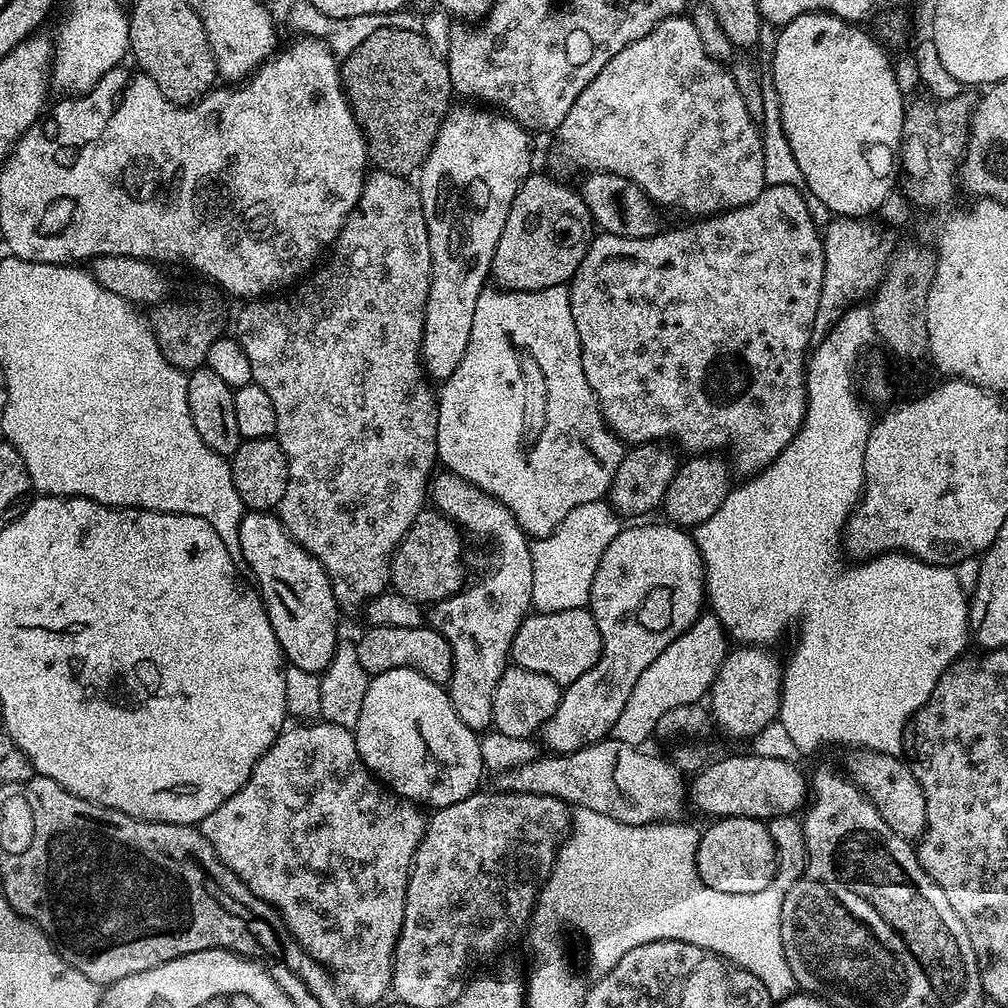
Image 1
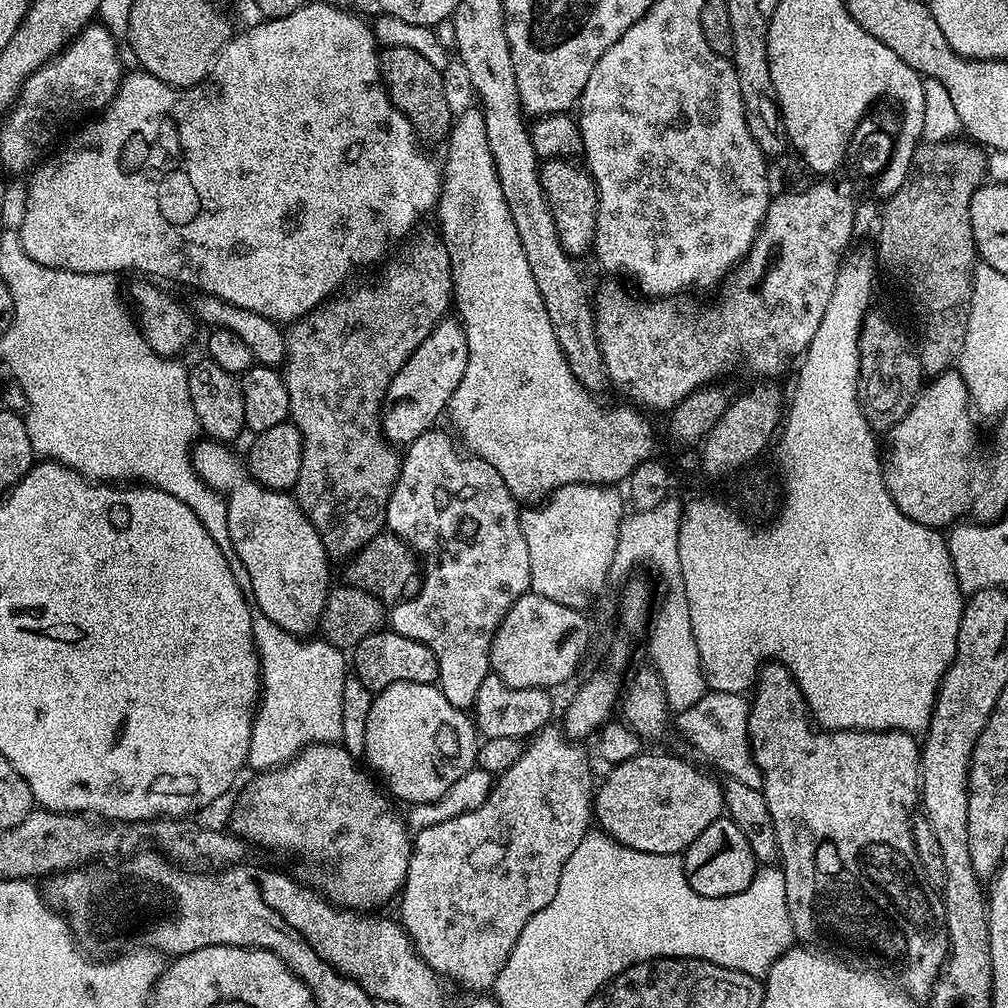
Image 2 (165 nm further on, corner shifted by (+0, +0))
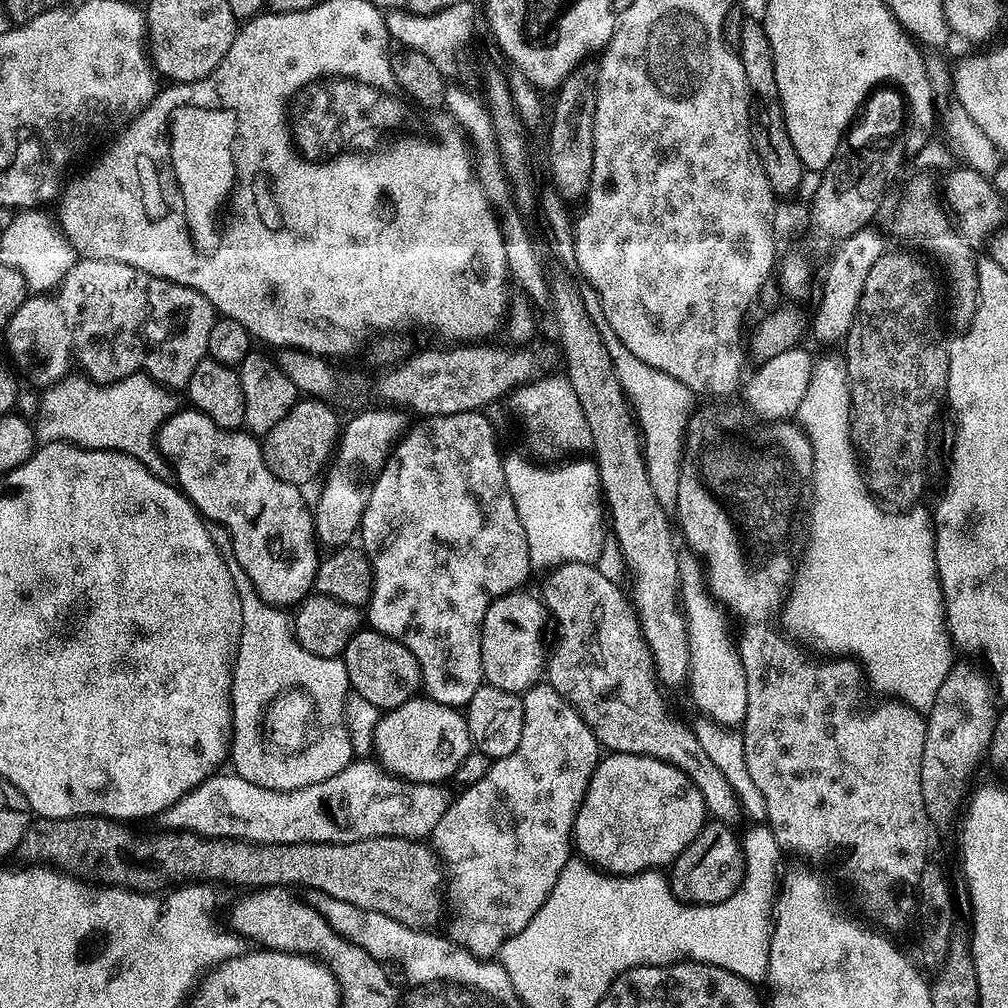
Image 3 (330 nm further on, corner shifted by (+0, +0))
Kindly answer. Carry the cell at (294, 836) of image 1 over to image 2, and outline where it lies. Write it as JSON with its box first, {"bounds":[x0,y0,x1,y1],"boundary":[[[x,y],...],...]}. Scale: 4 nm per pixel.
{"bounds":[231,744,412,910],"boundary":[[[312,744],[303,748],[287,764],[253,775],[248,789],[240,796],[231,831],[249,845],[257,844],[272,852],[289,852],[316,864],[332,860],[336,869],[332,872],[332,885],[326,891],[327,899],[344,910],[380,910],[376,908],[387,900],[395,901],[403,889],[412,857],[412,840],[405,817],[388,809],[389,797],[379,787],[376,789],[356,766],[357,761],[342,746]]]}

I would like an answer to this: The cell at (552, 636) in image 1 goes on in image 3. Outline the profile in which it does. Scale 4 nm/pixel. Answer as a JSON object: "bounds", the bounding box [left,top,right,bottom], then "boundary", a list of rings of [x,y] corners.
{"bounds":[480,590,546,694],"boundary":[[[517,590],[514,592],[507,592],[505,596],[497,596],[491,601],[486,610],[486,618],[480,627],[480,641],[482,642],[482,670],[484,671],[484,679],[487,683],[494,685],[496,688],[501,688],[507,692],[514,692],[523,694],[541,679],[542,673],[546,668],[546,640],[544,644],[544,620],[546,624],[546,609],[539,597],[539,595],[528,593],[528,590]]]}

